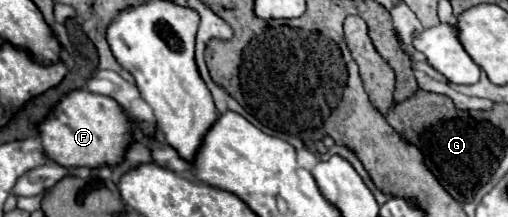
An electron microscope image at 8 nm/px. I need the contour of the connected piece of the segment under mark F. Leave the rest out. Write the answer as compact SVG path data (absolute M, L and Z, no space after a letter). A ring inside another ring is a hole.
M88 90L68 92L54 110L36 124L44 154L66 168L96 168L118 164L130 144L130 124L116 100Z

